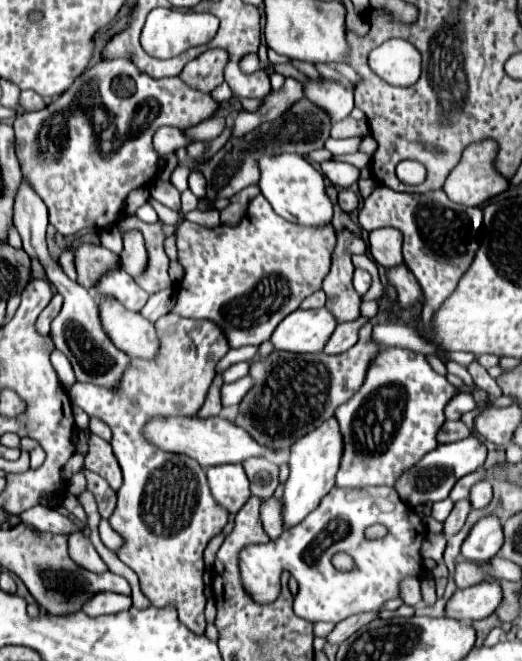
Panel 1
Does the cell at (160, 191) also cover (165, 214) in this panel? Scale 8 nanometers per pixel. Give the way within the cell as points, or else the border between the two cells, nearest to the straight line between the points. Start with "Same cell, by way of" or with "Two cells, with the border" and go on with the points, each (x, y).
Two cells, with the border (151, 197), (157, 200), (158, 202), (161, 202), (163, 205), (179, 212)

